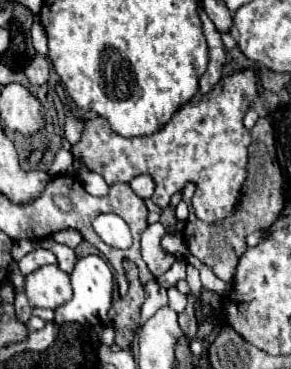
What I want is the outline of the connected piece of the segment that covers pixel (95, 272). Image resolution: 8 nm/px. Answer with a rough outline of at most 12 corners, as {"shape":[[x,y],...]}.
{"shape":[[99,255],[71,273],[73,299],[55,323],[95,327],[107,319],[113,271]]}

